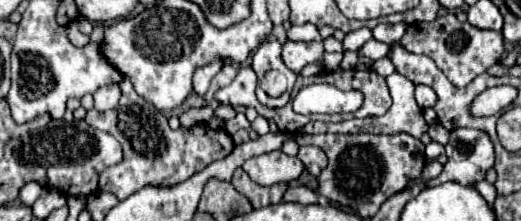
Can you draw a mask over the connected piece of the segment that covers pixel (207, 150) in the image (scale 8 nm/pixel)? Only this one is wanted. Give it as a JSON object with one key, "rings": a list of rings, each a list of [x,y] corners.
{"rings":[[[124,78],[120,86],[122,98],[118,108],[106,112],[88,110],[86,116],[86,122],[92,128],[112,134],[124,150],[124,160],[100,174],[100,190],[116,194],[118,200],[126,200],[130,194],[138,192],[144,186],[174,186],[204,170],[210,162],[224,158],[224,152],[232,150],[234,142],[228,132],[212,130],[208,126],[180,126],[180,130],[172,130],[166,116],[152,104],[148,104],[142,96],[138,96],[128,78]]]}

